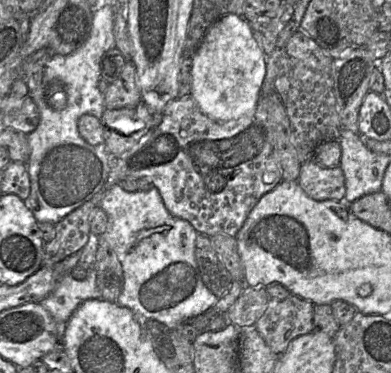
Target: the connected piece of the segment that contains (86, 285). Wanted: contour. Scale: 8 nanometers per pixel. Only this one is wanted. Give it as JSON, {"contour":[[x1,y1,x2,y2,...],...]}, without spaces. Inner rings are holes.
{"contour":[[79,250,54,265,57,266,58,283,53,292,39,302,51,315,60,342,70,317,80,304,88,299,101,298,94,269,86,270,88,275,81,281,70,276,70,272,77,266,80,256,81,251]]}

